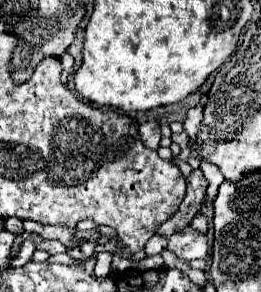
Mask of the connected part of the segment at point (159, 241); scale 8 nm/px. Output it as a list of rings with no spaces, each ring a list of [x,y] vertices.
[[[152,236],[150,240],[148,240],[148,244],[146,244],[146,248],[144,248],[144,252],[148,254],[148,256],[154,256],[154,254],[160,254],[164,248],[166,248],[166,238],[164,236]]]

